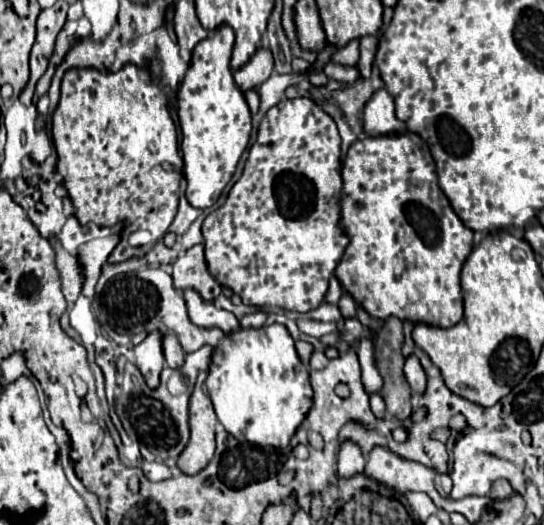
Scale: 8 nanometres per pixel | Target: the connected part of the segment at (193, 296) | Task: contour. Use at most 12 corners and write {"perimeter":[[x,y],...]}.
{"perimeter":[[184,290],[188,316],[202,328],[218,326],[226,334],[240,328],[232,312]]}

